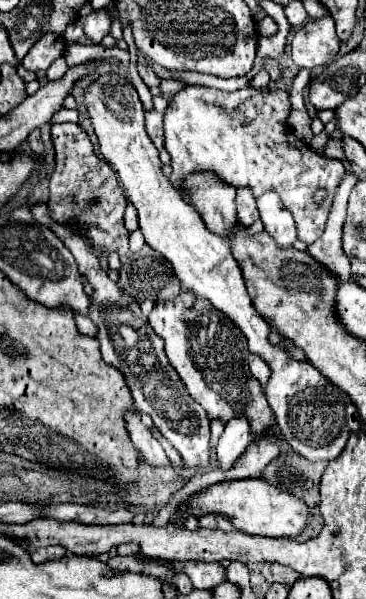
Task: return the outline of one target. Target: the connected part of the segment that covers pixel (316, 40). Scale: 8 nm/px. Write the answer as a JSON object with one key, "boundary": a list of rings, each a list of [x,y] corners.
{"boundary":[[[332,16],[310,20],[296,30],[292,38],[292,60],[300,68],[316,68],[334,60],[340,50],[340,38],[334,30]]]}

